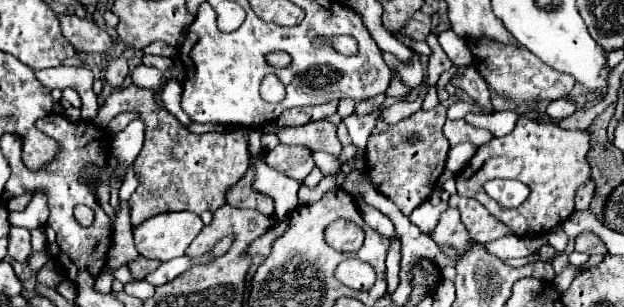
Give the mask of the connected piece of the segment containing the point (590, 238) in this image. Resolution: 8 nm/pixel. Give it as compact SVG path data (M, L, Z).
M585 231L585 233L577 235L577 239L575 239L575 251L587 253L587 255L605 255L607 247L605 247L605 243L595 233Z

